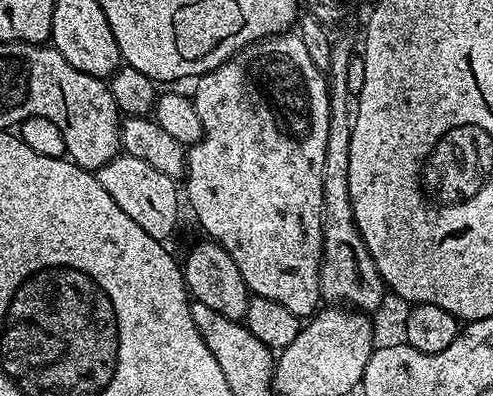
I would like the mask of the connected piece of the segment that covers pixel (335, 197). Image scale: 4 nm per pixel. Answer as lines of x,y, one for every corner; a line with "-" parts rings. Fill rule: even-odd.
336,37
331,44
329,70
325,73
329,96
329,136
325,144
325,168
321,176
323,193
323,259
319,265
319,293
328,303
342,304
360,312
374,312
385,293
383,278
365,248
365,240
353,220
349,200
349,140
359,107
359,95
349,88
349,64
353,57
351,42

